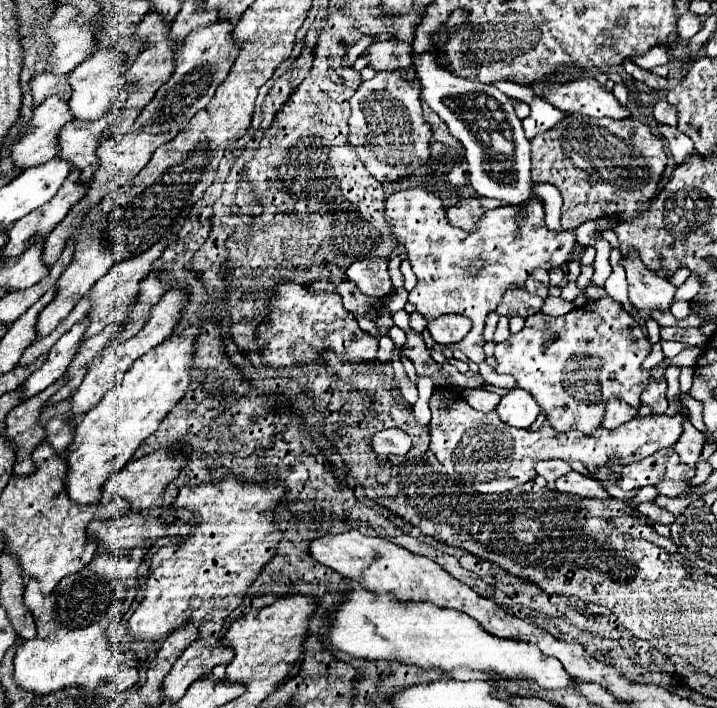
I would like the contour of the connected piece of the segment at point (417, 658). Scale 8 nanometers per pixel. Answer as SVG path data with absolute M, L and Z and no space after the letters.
M349 582L347 602L337 612L329 614L329 622L331 644L357 658L397 660L421 668L439 668L443 672L463 666L503 676L521 674L549 690L559 690L571 684L561 662L543 656L537 646L529 642L491 636L471 616L449 608L437 608L431 602L399 602L387 596L377 598L359 582Z

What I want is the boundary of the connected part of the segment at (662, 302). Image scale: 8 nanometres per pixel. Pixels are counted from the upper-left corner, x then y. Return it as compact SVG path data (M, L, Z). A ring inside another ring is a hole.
M631 250L621 258L621 266L627 272L629 282L629 300L641 314L641 318L649 318L651 310L665 310L671 306L675 296L675 286L665 278L651 274L653 270L645 268L639 254Z

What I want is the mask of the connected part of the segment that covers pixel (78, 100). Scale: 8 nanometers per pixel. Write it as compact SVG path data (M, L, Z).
M101 48L81 66L77 66L69 76L69 84L73 88L69 108L73 112L73 118L77 120L101 118L117 100L125 100L127 98L125 72L127 72L127 56L117 48Z

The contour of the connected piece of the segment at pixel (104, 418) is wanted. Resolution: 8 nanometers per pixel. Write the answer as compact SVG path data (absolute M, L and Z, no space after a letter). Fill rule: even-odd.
M191 326L179 336L173 334L169 340L137 358L131 370L125 374L121 386L113 386L93 410L81 416L79 424L75 426L75 440L65 456L69 464L65 488L73 502L99 502L103 484L109 482L109 478L113 478L113 474L117 474L131 460L143 440L151 436L159 428L161 420L173 410L173 406L181 402L191 384L189 370L193 368L193 344L197 334L199 328Z

